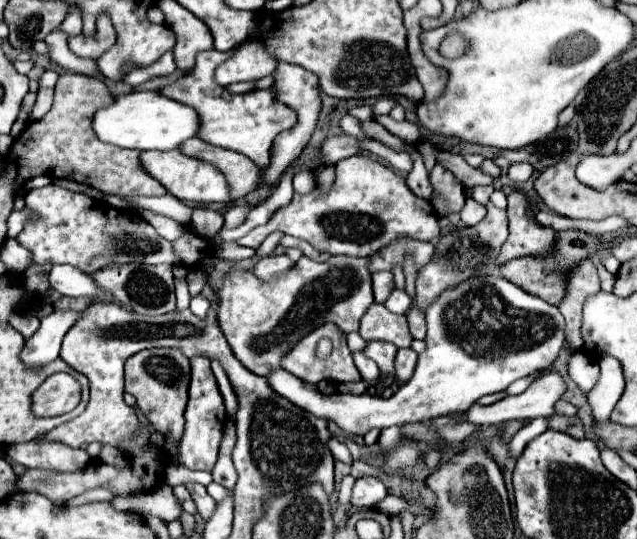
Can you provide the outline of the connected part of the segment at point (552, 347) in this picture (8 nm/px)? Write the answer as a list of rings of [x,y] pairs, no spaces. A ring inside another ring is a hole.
[[[495,275],[473,277],[469,281],[463,281],[455,289],[445,291],[427,309],[425,343],[427,343],[427,349],[419,355],[415,375],[411,377],[411,381],[401,385],[399,391],[389,399],[383,399],[379,395],[369,395],[369,393],[363,393],[363,395],[349,395],[349,393],[325,395],[315,385],[297,379],[295,375],[291,375],[285,369],[273,369],[273,373],[269,373],[265,379],[269,381],[269,387],[277,395],[285,397],[293,405],[297,405],[297,407],[301,407],[301,409],[305,409],[305,411],[309,411],[317,417],[335,421],[349,435],[361,435],[363,437],[373,427],[385,429],[385,427],[399,425],[399,423],[425,421],[425,419],[439,417],[439,415],[445,415],[445,413],[451,413],[451,411],[465,411],[483,395],[505,391],[517,379],[529,377],[533,373],[549,371],[555,365],[559,353],[565,347],[565,319],[563,319],[563,315],[557,307],[549,305],[547,301],[543,301],[539,297],[533,297],[533,295],[521,291],[517,285],[505,281],[503,277],[495,277]]]

